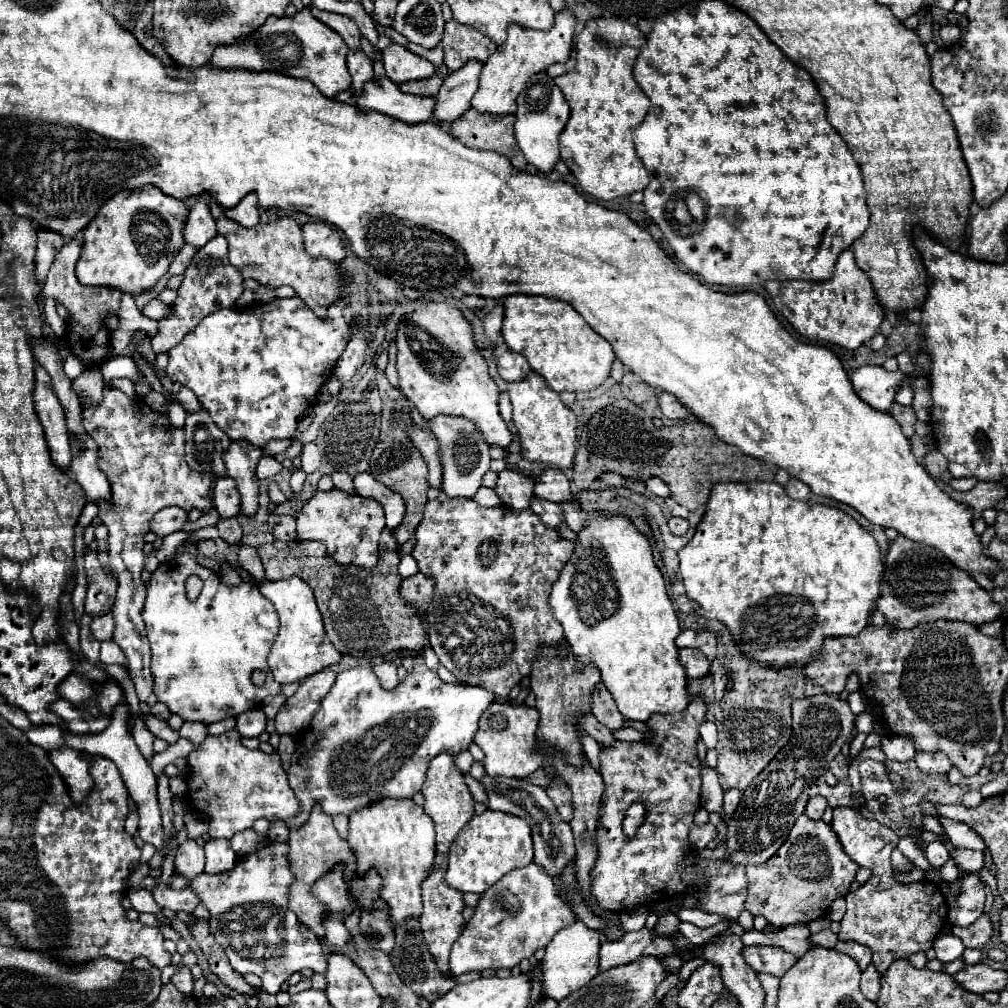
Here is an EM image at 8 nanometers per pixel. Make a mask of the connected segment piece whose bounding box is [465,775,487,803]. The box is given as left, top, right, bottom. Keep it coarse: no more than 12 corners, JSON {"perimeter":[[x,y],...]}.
{"perimeter":[[465,775],[475,801],[487,803],[487,793],[479,781]]}

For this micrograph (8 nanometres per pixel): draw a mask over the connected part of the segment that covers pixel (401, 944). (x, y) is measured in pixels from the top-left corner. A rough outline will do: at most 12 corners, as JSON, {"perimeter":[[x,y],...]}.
{"perimeter":[[419,919],[397,925],[389,953],[401,981],[427,1001],[457,983],[443,975]]}

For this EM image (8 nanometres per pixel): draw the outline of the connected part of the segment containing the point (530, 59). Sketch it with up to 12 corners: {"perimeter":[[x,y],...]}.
{"perimeter":[[577,17],[511,25],[483,65],[471,107],[515,113],[531,75],[567,63]]}

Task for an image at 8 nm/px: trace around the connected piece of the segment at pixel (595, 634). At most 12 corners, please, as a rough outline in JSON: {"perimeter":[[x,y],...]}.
{"perimeter":[[591,511],[549,595],[623,717],[681,713],[651,543]]}

